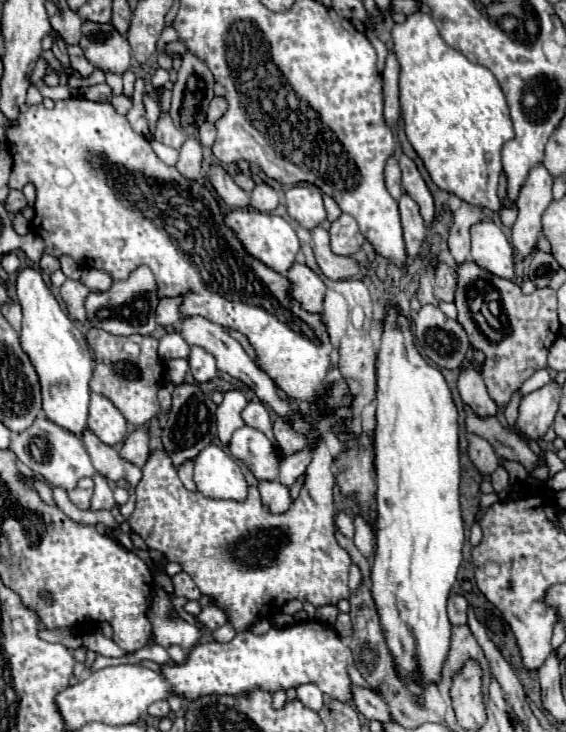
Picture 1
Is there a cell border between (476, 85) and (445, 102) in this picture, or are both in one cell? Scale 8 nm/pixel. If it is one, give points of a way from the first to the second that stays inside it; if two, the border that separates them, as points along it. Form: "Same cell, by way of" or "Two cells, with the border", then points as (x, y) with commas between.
Same cell, by way of (472, 97), (458, 108)

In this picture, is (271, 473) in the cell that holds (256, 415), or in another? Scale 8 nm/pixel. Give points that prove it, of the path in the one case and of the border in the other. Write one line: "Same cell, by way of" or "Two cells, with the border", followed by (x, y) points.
Two cells, with the border (246, 426), (259, 429), (275, 444)

